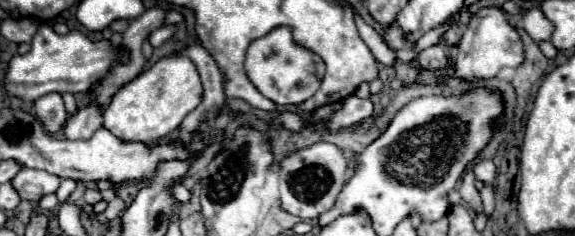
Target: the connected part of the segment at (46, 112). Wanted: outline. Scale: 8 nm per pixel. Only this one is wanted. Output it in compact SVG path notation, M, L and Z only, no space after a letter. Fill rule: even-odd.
M57 92L45 94L45 96L37 98L35 100L35 110L37 110L37 118L43 122L43 128L49 134L61 130L63 124L65 124L65 120L67 120L63 98Z

